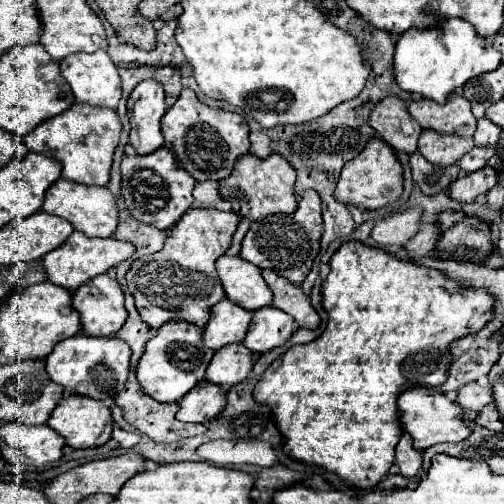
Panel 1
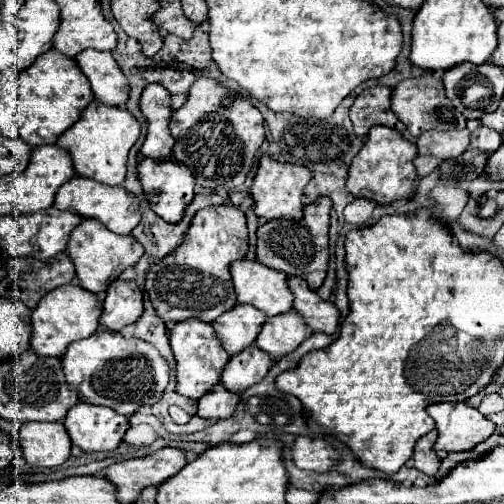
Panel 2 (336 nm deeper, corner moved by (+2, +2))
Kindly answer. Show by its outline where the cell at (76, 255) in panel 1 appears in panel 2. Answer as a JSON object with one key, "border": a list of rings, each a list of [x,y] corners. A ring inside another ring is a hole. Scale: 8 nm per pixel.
{"border":[[[83,219],[81,225],[73,231],[71,239],[69,239],[69,247],[67,253],[71,255],[73,263],[75,263],[75,271],[77,271],[77,279],[79,283],[99,295],[101,299],[105,297],[107,287],[127,269],[133,267],[141,257],[143,257],[143,245],[133,237],[133,235],[117,235],[113,231],[109,231],[103,223],[99,223],[97,219]]]}

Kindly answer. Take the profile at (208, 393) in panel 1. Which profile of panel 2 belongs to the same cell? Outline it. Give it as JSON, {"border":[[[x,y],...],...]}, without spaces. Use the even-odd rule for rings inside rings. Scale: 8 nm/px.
{"border":[[[217,383],[213,391],[209,391],[205,397],[199,399],[199,415],[211,421],[227,419],[233,415],[237,403],[239,403],[239,393],[227,391],[221,383]]]}

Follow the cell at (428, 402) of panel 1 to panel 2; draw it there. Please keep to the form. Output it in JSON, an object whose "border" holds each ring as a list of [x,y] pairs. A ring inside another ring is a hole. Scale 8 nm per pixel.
{"border":[[[435,403],[427,407],[437,423],[439,439],[433,449],[443,457],[477,447],[495,431],[495,423],[467,403]]]}

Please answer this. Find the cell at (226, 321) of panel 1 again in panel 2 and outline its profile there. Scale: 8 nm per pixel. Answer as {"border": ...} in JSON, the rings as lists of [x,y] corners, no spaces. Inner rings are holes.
{"border":[[[237,305],[213,321],[213,327],[225,351],[229,351],[229,355],[237,355],[239,351],[253,345],[265,321],[267,315],[253,305]]]}

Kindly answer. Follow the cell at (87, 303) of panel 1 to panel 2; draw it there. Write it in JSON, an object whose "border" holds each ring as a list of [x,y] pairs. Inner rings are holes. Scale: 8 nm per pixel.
{"border":[[[121,281],[109,285],[107,297],[103,301],[101,327],[109,331],[121,331],[123,327],[135,323],[143,313],[143,293],[135,281]]]}

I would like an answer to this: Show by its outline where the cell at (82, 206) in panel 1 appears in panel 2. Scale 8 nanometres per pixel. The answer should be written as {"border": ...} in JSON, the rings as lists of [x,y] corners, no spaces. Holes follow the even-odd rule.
{"border":[[[73,177],[69,183],[61,185],[59,191],[57,191],[57,197],[55,197],[55,207],[61,209],[61,211],[73,211],[73,213],[79,213],[81,217],[93,217],[93,219],[99,219],[101,223],[105,223],[105,227],[113,233],[119,233],[119,235],[129,235],[137,223],[141,221],[141,211],[139,211],[139,203],[137,203],[137,213],[133,209],[133,201],[135,201],[135,195],[131,195],[127,189],[123,187],[111,187],[111,185],[103,185],[103,183],[97,183],[89,177]]]}

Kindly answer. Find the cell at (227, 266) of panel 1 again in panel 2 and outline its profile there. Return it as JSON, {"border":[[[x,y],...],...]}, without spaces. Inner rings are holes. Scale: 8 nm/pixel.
{"border":[[[243,259],[231,265],[231,277],[237,291],[237,303],[249,303],[269,317],[293,309],[293,293],[285,273],[265,267],[259,261]]]}

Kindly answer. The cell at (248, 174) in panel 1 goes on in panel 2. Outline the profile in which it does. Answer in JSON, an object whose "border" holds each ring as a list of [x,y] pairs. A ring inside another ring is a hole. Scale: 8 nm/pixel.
{"border":[[[261,157],[259,171],[253,179],[251,195],[255,201],[255,213],[261,219],[295,219],[299,221],[303,217],[303,189],[311,181],[313,173],[307,167],[301,165],[291,165],[291,163],[279,163],[271,157]]]}

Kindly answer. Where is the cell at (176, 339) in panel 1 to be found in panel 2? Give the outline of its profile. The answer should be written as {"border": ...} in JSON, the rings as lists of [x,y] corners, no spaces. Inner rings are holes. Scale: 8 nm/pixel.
{"border":[[[199,319],[175,323],[175,327],[169,333],[169,341],[177,361],[177,391],[181,391],[181,395],[193,401],[201,399],[213,385],[221,381],[221,371],[231,355],[223,349],[221,341],[217,339],[213,325]]]}

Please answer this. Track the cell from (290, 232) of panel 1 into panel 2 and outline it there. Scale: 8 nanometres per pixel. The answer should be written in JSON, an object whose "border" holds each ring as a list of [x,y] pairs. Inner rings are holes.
{"border":[[[321,197],[317,203],[305,207],[301,221],[267,221],[257,229],[257,261],[283,271],[287,275],[299,275],[309,283],[309,289],[317,291],[327,275],[329,263],[329,213],[331,199]]]}

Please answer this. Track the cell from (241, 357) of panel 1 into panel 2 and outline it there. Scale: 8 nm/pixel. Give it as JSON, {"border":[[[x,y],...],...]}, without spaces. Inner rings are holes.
{"border":[[[251,345],[239,355],[233,355],[229,359],[229,363],[223,369],[221,383],[233,393],[243,393],[251,385],[259,383],[271,369],[271,365],[273,365],[271,355]]]}

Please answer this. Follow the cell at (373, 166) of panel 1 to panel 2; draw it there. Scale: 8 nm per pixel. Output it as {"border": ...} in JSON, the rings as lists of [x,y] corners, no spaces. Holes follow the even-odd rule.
{"border":[[[377,125],[369,129],[363,149],[353,157],[349,165],[347,187],[355,197],[371,199],[377,205],[389,205],[399,199],[413,199],[417,193],[417,171],[413,159],[417,157],[417,147],[399,131]]]}

